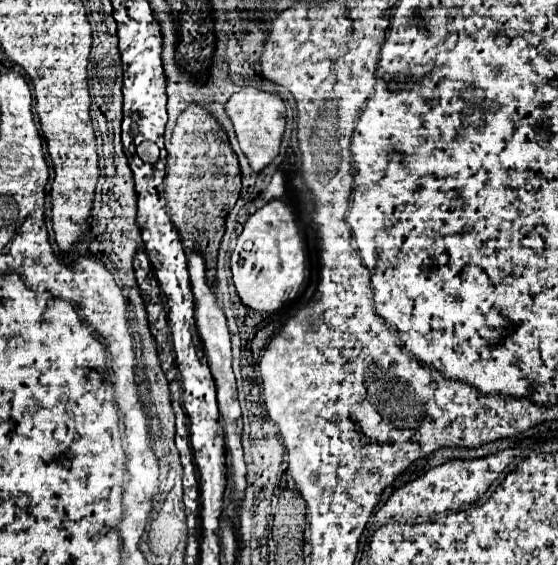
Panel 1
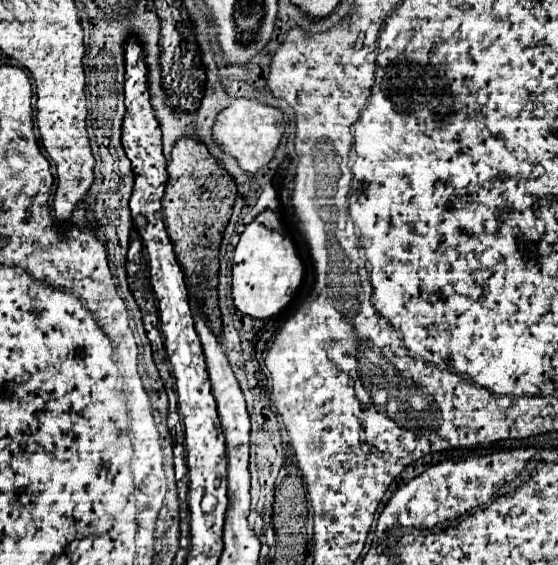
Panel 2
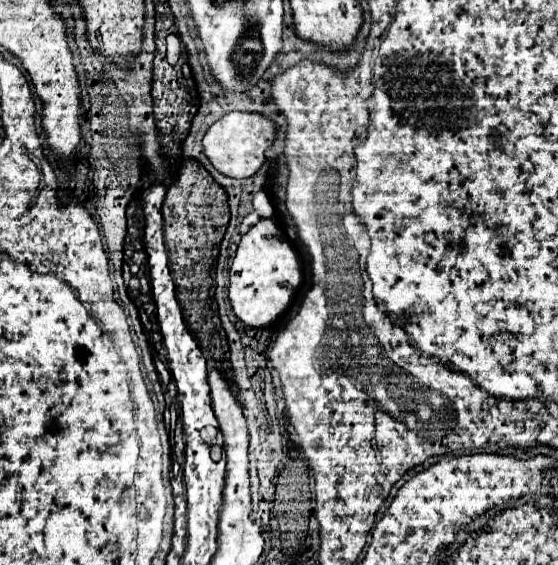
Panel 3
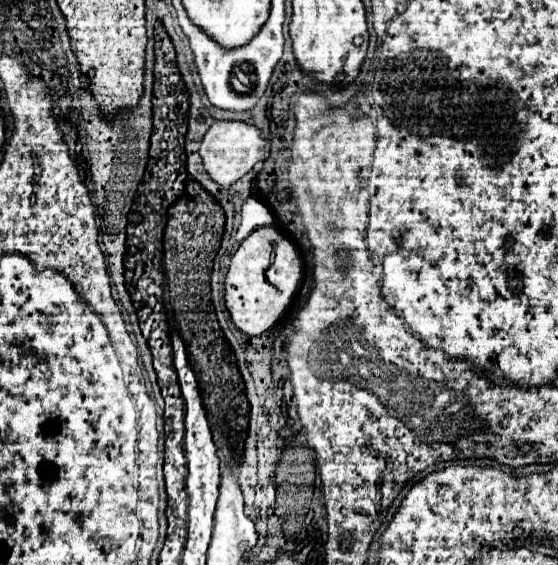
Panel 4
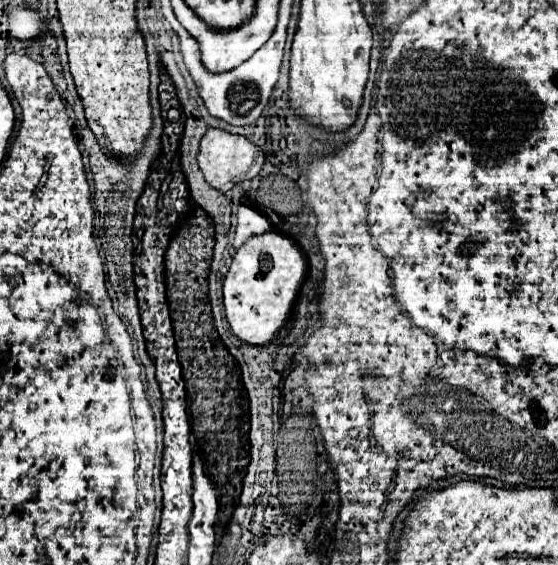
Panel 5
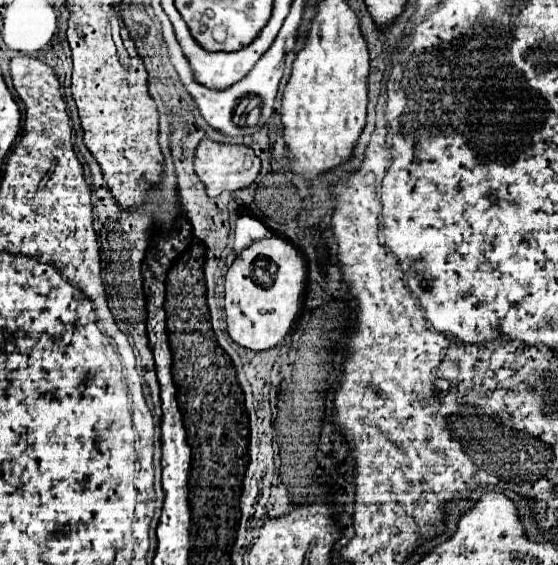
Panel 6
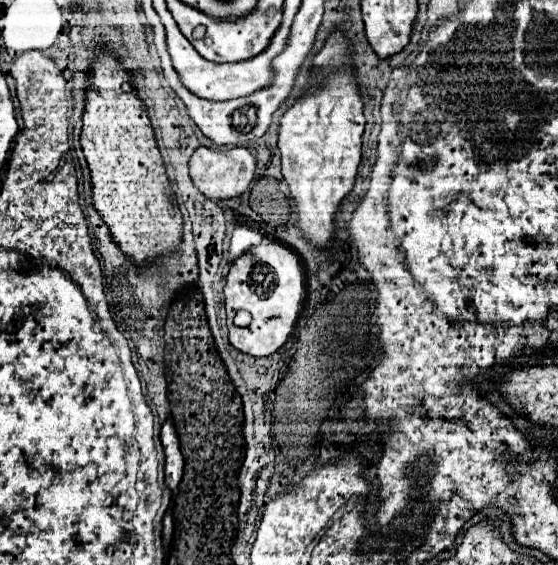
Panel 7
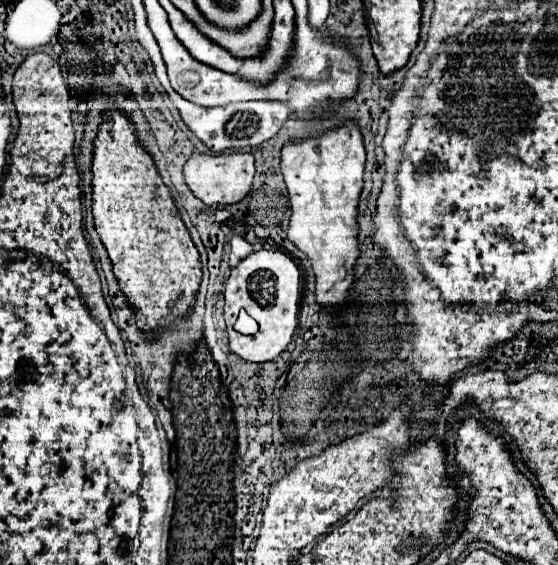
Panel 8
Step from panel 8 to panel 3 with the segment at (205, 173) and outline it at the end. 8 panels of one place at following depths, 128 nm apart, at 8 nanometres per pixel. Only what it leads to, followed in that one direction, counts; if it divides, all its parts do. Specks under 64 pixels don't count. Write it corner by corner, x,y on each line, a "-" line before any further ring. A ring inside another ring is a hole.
230,112
230,114
224,114
218,122
214,122
204,140
202,140
202,146
204,146
204,154
208,156
210,164
224,176
230,176
230,178
250,178
258,172
258,168
264,164
264,152
272,146
276,138
276,132
274,132
274,124
264,118
262,114
252,114
252,112

